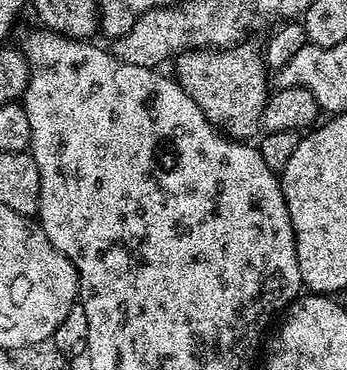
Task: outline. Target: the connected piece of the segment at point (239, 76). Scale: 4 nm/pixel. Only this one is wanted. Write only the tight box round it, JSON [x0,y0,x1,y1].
[174,42,270,142]

